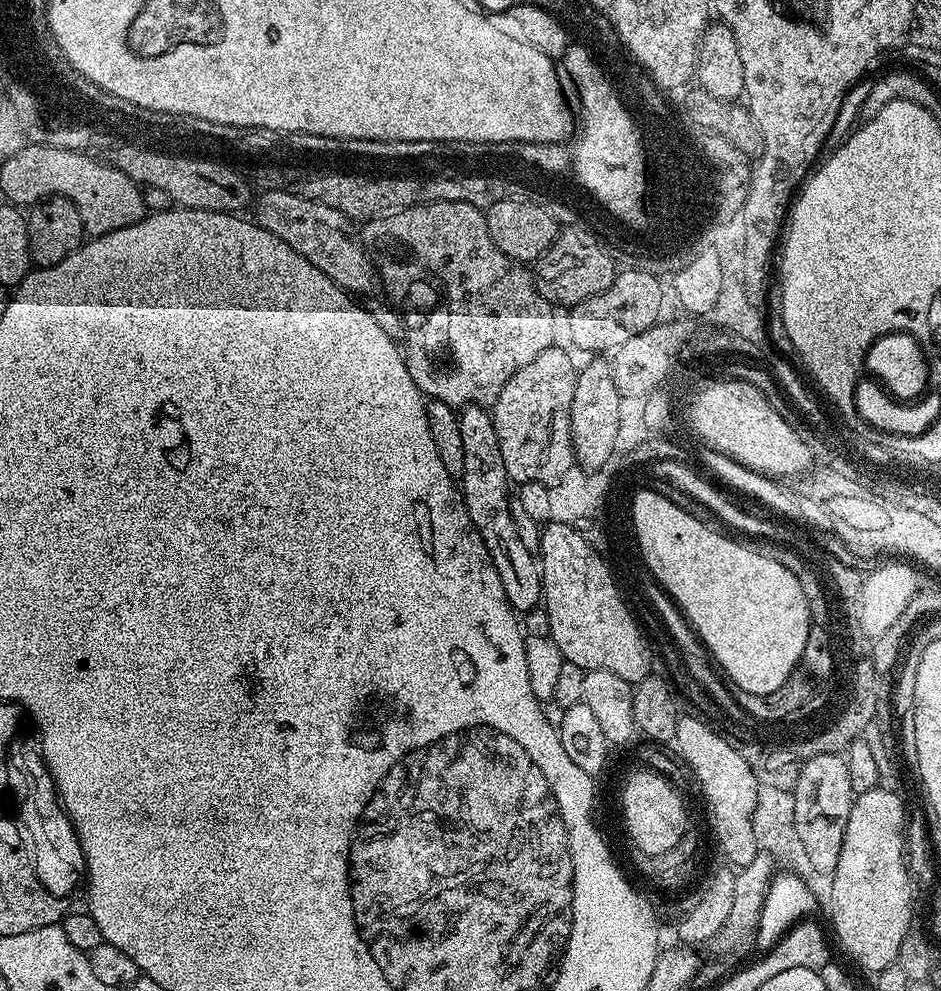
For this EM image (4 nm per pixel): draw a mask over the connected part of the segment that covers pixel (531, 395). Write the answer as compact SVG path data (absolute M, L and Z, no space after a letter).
M553 346L542 350L542 354L538 354L538 358L534 358L534 362L526 362L526 366L522 366L510 378L510 382L506 382L506 386L502 386L502 394L498 394L496 403L491 405L492 421L494 422L494 434L498 434L498 450L502 450L502 466L506 466L506 474L509 481L513 485L521 484L541 484L547 488L555 489L557 486L563 485L569 465L573 462L572 454L572 427L570 426L570 406L574 403L574 386L576 385L576 373L578 364L572 361L572 356L568 352L563 352L560 346Z

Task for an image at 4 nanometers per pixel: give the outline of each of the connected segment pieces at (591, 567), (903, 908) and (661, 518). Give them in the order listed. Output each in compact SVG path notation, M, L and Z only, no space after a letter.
M548 522L540 534L540 576L544 580L542 607L550 618L550 636L565 661L585 670L611 670L634 686L653 675L648 636L639 633L612 586L608 561L592 548L578 528Z
M877 786L874 788L871 788L870 790L866 790L865 792L859 793L853 799L852 801L852 809L850 810L850 818L846 822L846 830L844 831L844 837L842 838L842 850L838 854L838 866L834 871L832 871L831 877L830 877L830 883L832 883L832 928L831 931L834 933L836 931L836 936L838 939L840 939L840 944L842 947L845 948L847 955L849 957L852 957L854 959L857 959L859 961L863 961L864 964L868 965L870 968L878 968L878 967L883 967L886 968L890 966L891 964L897 963L897 960L899 958L899 950L901 949L902 945L902 940L906 938L906 936L909 934L910 929L913 927L913 924L909 919L908 919L908 892L907 892L907 880L904 880L904 872L903 872L903 867L900 865L900 854L899 854L899 832L900 832L900 810L901 808L906 805L905 801L900 798L899 794L896 792L891 792L890 787L888 786Z
M652 489L641 494L638 504L635 505L635 515L640 528L637 542L640 544L640 553L648 565L648 571L652 573L660 587L675 601L676 606L682 611L683 616L692 625L693 631L707 649L708 656L718 665L719 671L724 676L728 675L732 679L730 681L733 685L749 691L750 694L770 694L786 682L802 658L806 642L805 633L809 627L808 603L804 600L804 596L800 596L800 588L796 588L796 580L792 580L792 576L788 576L788 572L784 572L784 568L776 568L776 564L772 564L772 560L760 560L760 556L752 556L752 552L744 552L744 548L736 548L736 544L728 544L728 540L720 540L720 535L716 533L715 527L708 525L707 528L698 517L691 516L686 509L687 507L678 505L666 497L655 495Z

